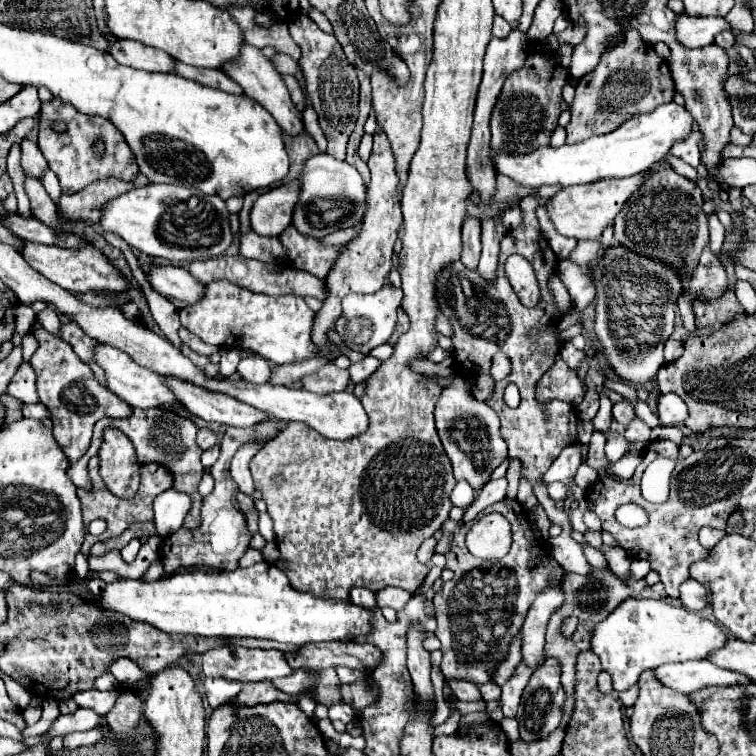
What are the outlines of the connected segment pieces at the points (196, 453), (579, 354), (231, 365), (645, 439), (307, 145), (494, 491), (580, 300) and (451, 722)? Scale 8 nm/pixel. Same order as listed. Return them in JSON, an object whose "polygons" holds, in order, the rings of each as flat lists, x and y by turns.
{"polygons":[[[133,409,133,415,125,417,125,419,113,419,113,417,105,417,101,421,95,423,95,429,93,429,92,440,87,453,75,463,69,467,67,475,69,479,75,483,75,487,85,487,89,489,89,472,88,463,89,459,93,455,97,455,100,448,103,425,113,425,117,429,121,429,129,439,131,443,135,445,135,455,137,455,137,463,143,465,143,463,157,463,157,465,163,465,165,469,169,469,169,473,173,475,173,487,175,491,183,491,191,497,191,509,189,509,189,515,185,519,185,527,187,529,195,529,199,525,199,509,201,509,201,495,197,493,197,483,201,481,203,477,203,465,201,465,201,449,197,447,197,425,187,419,187,417,181,417,169,409]],[[563,343,561,349,559,349,559,357,569,365,569,369,573,369,577,373,579,371,579,365,585,361,587,353,575,349,571,343]],[[221,347,219,355,221,355,219,373,221,373,223,377,229,377,231,373,237,371,237,365,239,365,239,361,241,361,239,349,235,349,235,347]],[[633,419,633,423,625,429,625,437,629,441,627,453,637,453,639,449,643,449,649,443,649,433,651,433,651,427,647,427,639,419]],[[283,133,283,141,285,141,285,147,287,147,287,155,291,159,291,169,289,169,289,175,283,179,283,183,289,183,293,179,299,177,301,173,301,167,303,167,303,161,317,155,317,145,315,141,311,139,309,133,299,133,299,135,287,135]],[[501,477,501,479,495,479,495,481,489,481,485,485,485,489,481,491,481,495,477,497,477,501,467,509,467,513,463,515,463,521,471,521,479,511,483,511,485,507,497,503,497,501,503,501,507,497,507,479]],[[563,259,559,263,559,277,565,283,569,295,573,295,573,305,575,309,585,309,593,297,595,297,595,287,589,279,589,267,577,267,569,259]],[[453,704,450,705,451,714,448,719,441,725,435,727,433,735,434,738,440,735,451,735,455,734,456,730,459,728,459,719,461,719,461,714,455,708]]]}

